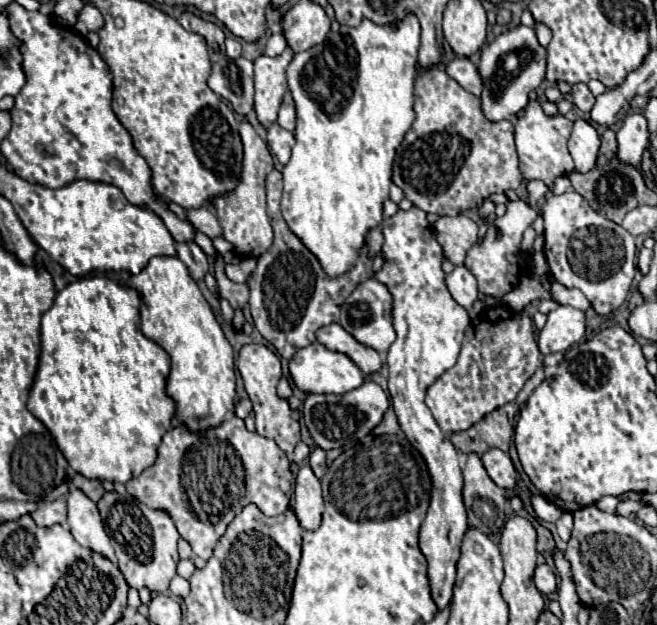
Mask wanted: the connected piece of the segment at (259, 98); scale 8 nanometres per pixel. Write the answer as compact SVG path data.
M285 50L277 58L259 56L255 64L255 112L263 128L269 128L277 122L277 112L281 100L287 92L285 68L293 58L293 50Z

